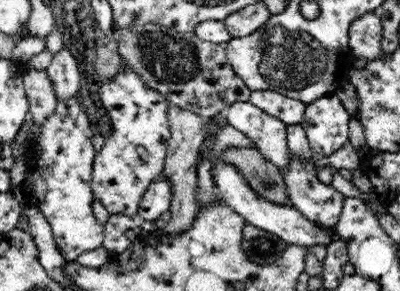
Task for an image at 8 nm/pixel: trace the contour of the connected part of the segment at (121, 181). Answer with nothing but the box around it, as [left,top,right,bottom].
[91,65,170,216]

